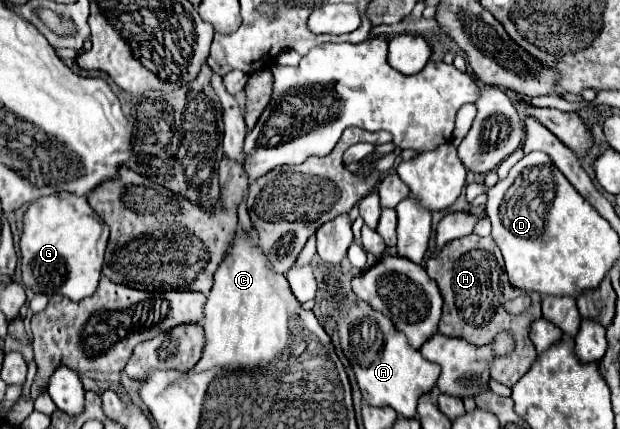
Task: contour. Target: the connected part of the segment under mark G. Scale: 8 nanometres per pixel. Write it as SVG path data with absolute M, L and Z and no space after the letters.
M62 191L36 199L22 221L22 283L34 293L48 297L60 293L72 301L86 299L98 287L108 233L108 225L88 207L86 197Z

